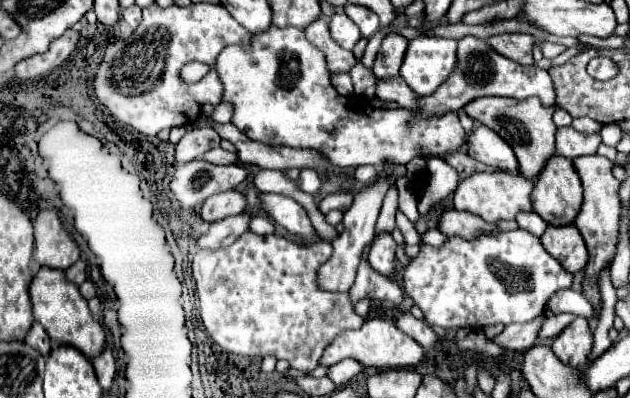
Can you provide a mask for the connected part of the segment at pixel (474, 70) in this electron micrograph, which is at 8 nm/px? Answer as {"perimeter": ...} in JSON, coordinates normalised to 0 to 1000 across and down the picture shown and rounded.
{"perimeter":[[[740,88],[727,103],[727,158],[721,188],[708,198],[689,229],[689,239],[663,244],[663,274],[660,289],[667,284],[670,294],[683,299],[683,289],[705,289],[708,279],[733,279],[733,269],[759,244],[813,244],[813,249],[835,249],[835,244],[857,244],[863,264],[879,264],[883,259],[883,229],[876,214],[876,198],[870,178],[844,163],[832,168],[816,153],[810,153],[800,138],[790,138],[771,103]]]}

